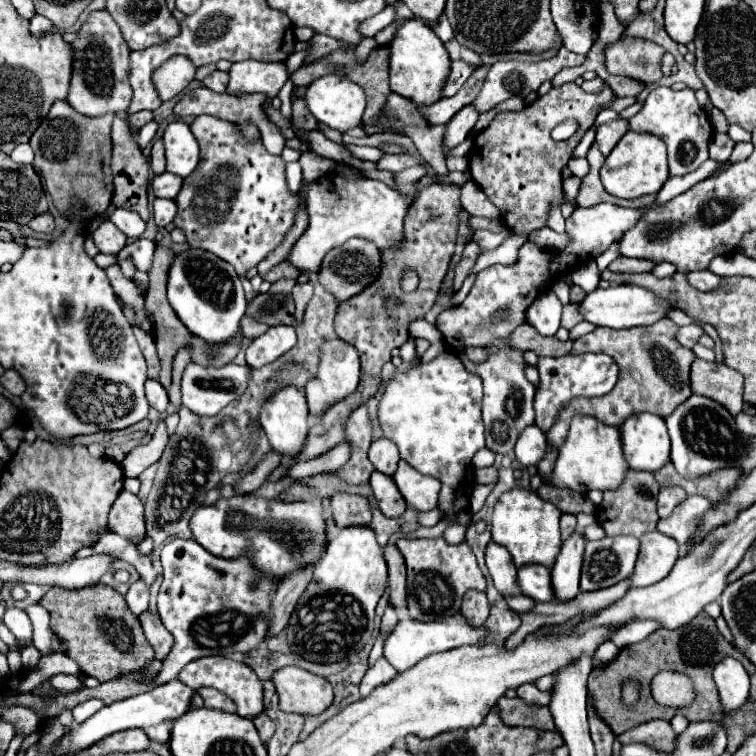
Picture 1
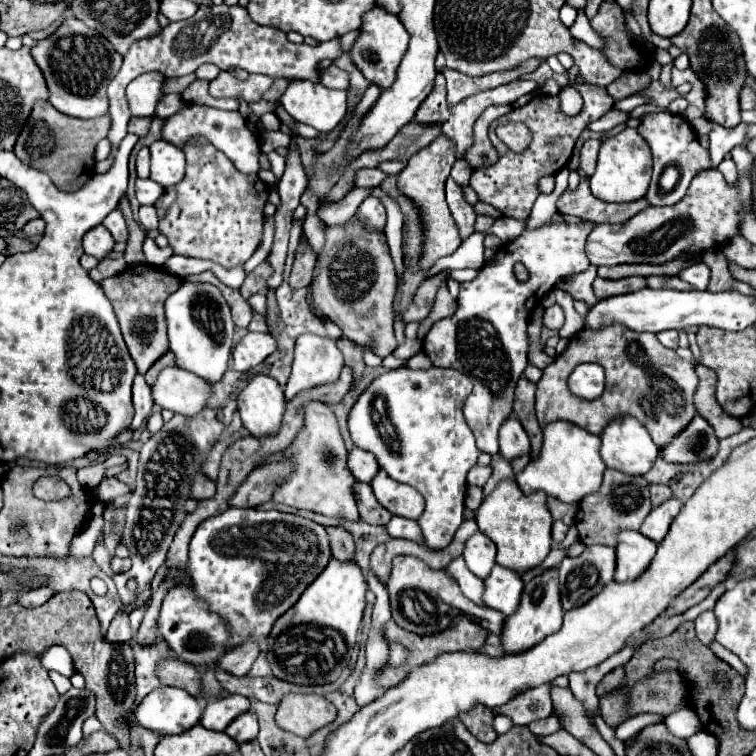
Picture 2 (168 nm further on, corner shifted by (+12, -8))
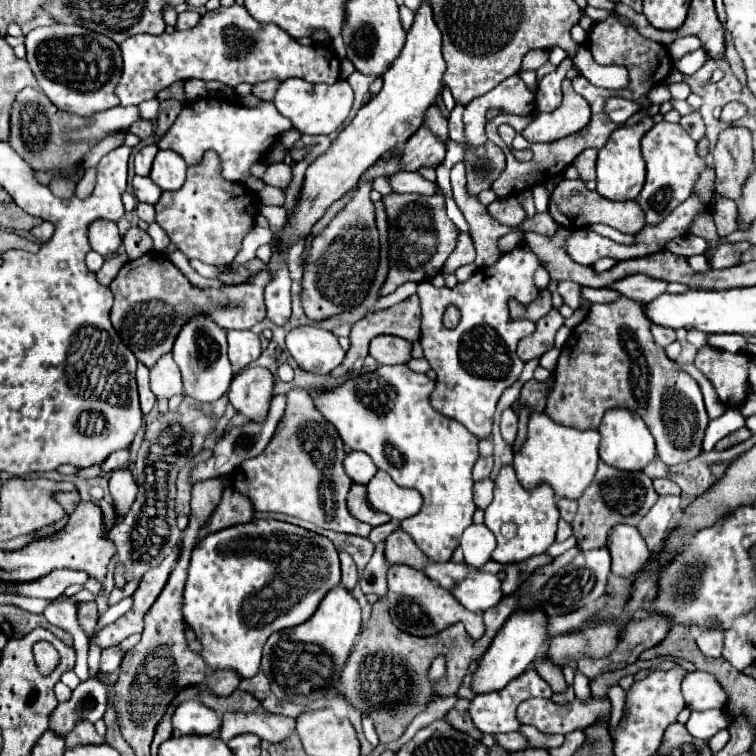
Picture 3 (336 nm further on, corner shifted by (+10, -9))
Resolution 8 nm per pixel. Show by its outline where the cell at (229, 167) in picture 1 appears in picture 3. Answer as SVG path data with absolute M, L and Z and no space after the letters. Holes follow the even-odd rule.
M206 153L202 165L188 167L184 187L174 193L162 193L154 205L156 223L168 233L170 241L178 245L188 259L200 259L216 267L230 265L238 255L242 239L254 227L258 207L258 197L254 197L246 185L218 177L218 157L214 157L214 153Z

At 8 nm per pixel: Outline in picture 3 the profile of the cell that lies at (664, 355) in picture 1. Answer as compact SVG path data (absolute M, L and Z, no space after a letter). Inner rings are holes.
M620 295L616 301L612 303L602 303L602 305L592 305L586 319L574 329L574 333L570 335L570 339L566 341L566 345L562 347L562 353L560 353L560 359L558 359L558 367L554 369L554 387L550 389L548 393L548 405L546 405L546 415L552 417L556 423L562 423L562 425L568 425L568 427L576 427L576 429L598 429L600 421L602 421L602 415L608 411L608 409L614 409L614 407L626 407L626 409L632 409L636 413L640 413L640 417L644 419L644 423L648 425L650 433L654 435L656 439L656 455L666 463L666 465L678 465L678 463L686 463L686 461L692 461L696 459L700 453L702 453L702 439L704 439L704 431L710 423L708 419L708 413L704 409L704 401L702 401L702 391L698 387L698 383L686 375L684 371L680 371L676 367L676 363L672 359L666 357L664 349L650 337L650 319L646 317L644 313L644 305L638 303L638 301L632 301L624 295Z

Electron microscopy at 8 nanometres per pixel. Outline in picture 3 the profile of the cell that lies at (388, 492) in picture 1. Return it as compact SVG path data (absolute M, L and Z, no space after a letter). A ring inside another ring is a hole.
M354 483L348 493L348 511L358 521L364 521L372 527L390 521L390 517L386 517L386 513L378 513L376 509L370 507L370 503L366 501L366 485L358 485L358 483Z

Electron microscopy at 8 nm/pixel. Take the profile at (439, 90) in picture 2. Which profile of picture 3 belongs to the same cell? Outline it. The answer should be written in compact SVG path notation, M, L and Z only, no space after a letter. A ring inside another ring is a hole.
M424 125L402 145L400 171L418 171L422 167L436 169L444 161L446 147Z

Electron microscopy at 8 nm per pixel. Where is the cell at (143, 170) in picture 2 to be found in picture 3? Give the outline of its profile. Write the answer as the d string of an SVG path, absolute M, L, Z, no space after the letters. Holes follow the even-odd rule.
M148 145L148 147L142 147L136 157L134 157L134 165L136 165L136 175L142 175L146 177L150 173L150 167L152 167L152 161L158 153L158 147L156 145Z

